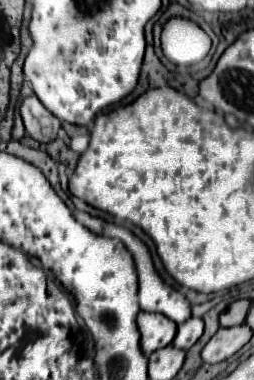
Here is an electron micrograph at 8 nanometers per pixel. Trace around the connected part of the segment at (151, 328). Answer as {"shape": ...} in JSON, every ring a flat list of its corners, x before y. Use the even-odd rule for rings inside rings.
{"shape":[[141,311,137,317,139,333,141,333,141,349,149,357,153,351,171,345,177,325,161,313,145,313]]}

